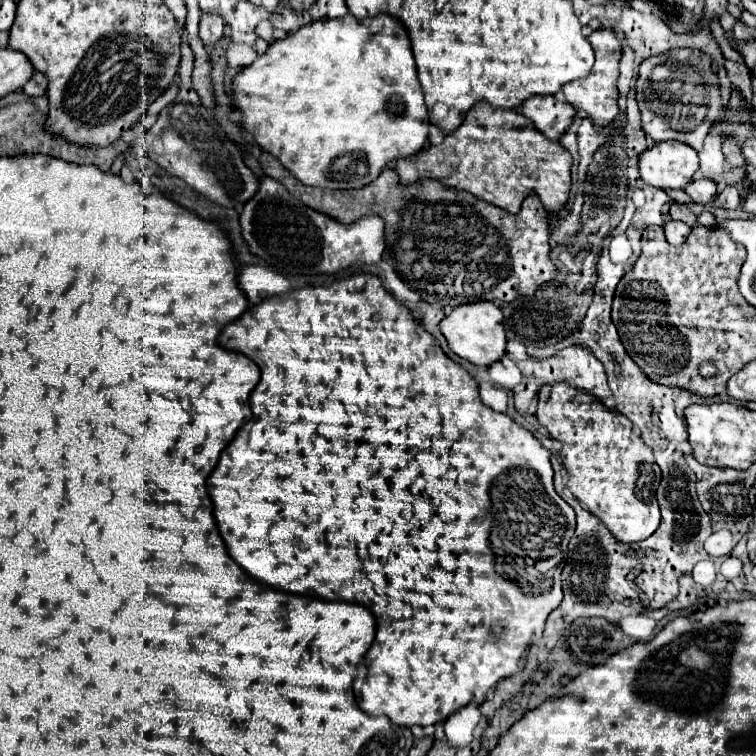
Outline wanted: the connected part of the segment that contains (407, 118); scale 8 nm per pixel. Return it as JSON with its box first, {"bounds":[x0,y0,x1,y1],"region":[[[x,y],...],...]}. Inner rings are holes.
{"bounds":[234,14,428,190],"region":[[[346,14],[344,18],[328,18],[328,20],[316,20],[316,24],[306,24],[298,32],[290,32],[284,40],[274,40],[268,50],[258,56],[250,66],[242,68],[240,74],[234,78],[234,104],[238,110],[242,110],[244,118],[242,124],[248,132],[254,134],[260,148],[276,156],[282,166],[296,176],[302,184],[318,186],[318,188],[330,188],[330,190],[350,190],[350,188],[362,188],[378,178],[380,170],[386,166],[388,160],[396,160],[402,156],[412,156],[424,148],[428,142],[428,112],[424,104],[424,94],[418,90],[418,78],[416,78],[416,64],[414,54],[410,46],[408,32],[402,22],[398,22],[394,16],[380,14],[374,18],[358,20],[352,14]]]}

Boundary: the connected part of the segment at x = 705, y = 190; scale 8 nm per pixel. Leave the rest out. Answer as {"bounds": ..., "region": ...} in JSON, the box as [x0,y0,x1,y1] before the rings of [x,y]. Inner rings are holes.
{"bounds":[684,176,716,204],"region":[[[694,176],[694,180],[684,188],[684,192],[698,204],[708,204],[716,198],[716,182],[704,176]]]}

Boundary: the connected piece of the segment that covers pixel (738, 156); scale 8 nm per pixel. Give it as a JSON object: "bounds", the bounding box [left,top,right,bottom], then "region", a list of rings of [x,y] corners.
{"bounds":[722,140,746,168],"region":[[[724,140],[724,144],[722,144],[722,152],[724,152],[726,160],[730,162],[730,166],[746,168],[746,160],[742,158],[742,152],[740,152],[740,146],[738,146],[738,144],[734,144],[732,140]]]}

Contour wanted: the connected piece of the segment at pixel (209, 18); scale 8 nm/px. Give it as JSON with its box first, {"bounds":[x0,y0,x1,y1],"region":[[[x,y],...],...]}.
{"bounds":[200,12,224,44],"region":[[[202,12],[200,18],[200,40],[204,44],[216,44],[224,34],[224,20],[220,20],[220,16],[216,14],[206,14]]]}

